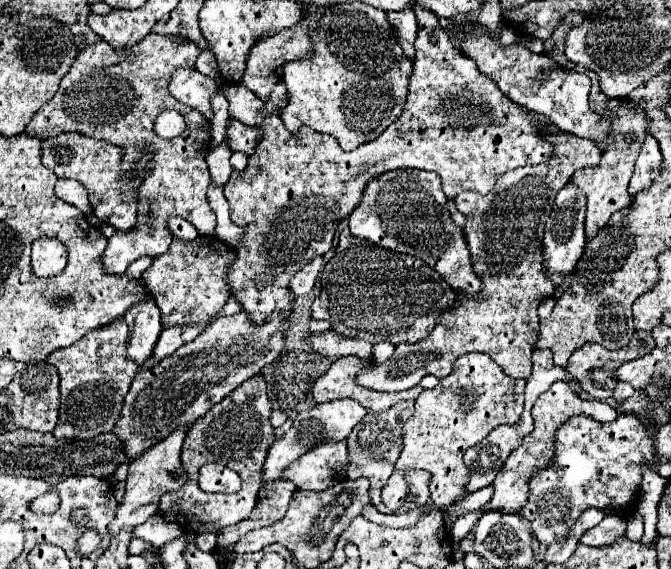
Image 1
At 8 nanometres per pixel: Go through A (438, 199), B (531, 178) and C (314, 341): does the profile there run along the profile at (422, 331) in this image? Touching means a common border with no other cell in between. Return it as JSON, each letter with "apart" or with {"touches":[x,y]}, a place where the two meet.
{"A":{"touches":[405,254]},"B":{"touches":[433,329]},"C":{"touches":[351,338]}}

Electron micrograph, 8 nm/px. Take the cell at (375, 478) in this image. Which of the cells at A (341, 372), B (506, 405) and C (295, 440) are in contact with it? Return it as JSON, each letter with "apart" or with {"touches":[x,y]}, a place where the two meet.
{"A":{"touches":[390,406]},"B":{"touches":[402,430]},"C":{"touches":[356,424]}}

